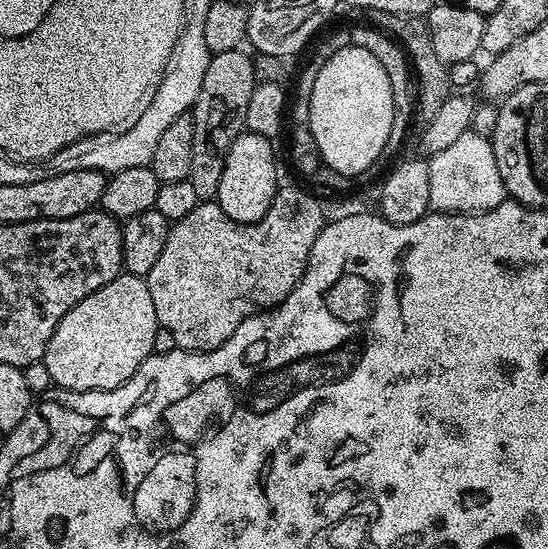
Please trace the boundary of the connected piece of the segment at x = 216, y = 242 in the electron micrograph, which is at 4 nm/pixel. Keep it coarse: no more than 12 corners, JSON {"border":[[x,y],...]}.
{"border":[[321,199],[255,224],[198,203],[144,278],[158,327],[216,350],[302,281]]}

